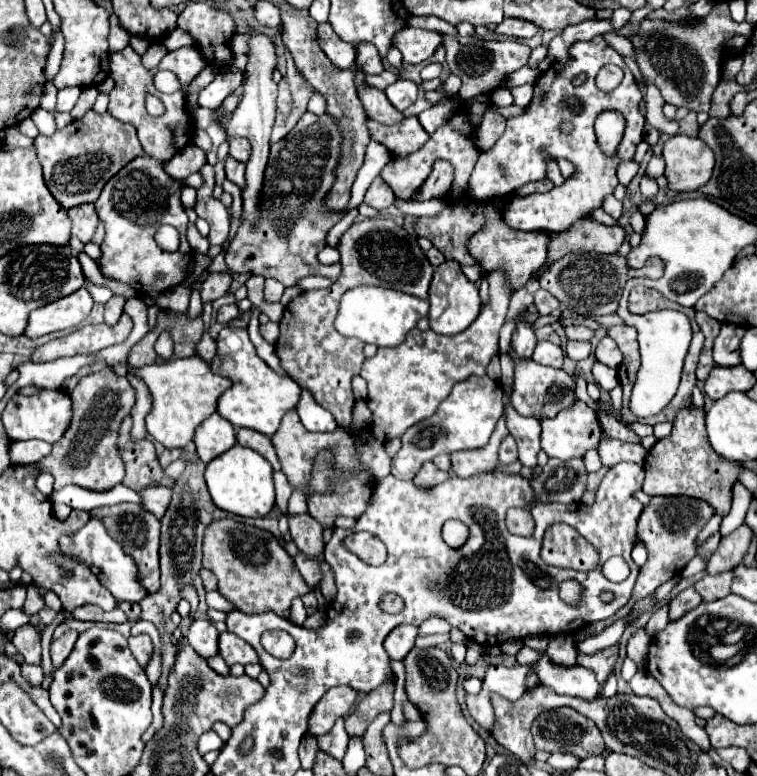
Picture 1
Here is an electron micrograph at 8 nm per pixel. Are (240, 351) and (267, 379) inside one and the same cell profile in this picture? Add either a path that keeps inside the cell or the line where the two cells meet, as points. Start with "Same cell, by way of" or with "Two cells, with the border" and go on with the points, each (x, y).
Same cell, by way of (247, 371)

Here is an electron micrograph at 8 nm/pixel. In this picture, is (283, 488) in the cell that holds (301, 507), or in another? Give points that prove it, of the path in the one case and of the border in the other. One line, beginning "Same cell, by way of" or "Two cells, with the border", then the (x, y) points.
Two cells, with the border (286, 511), (289, 496), (292, 494), (293, 487)

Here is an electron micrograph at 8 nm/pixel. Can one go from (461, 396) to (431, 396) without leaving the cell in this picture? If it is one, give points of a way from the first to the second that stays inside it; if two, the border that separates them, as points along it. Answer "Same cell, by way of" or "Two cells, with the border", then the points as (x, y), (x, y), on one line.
Two cells, with the border (401, 438), (412, 425), (431, 417), (438, 410), (440, 403), (451, 393), (452, 387), (456, 383), (468, 380), (468, 377), (487, 375)

